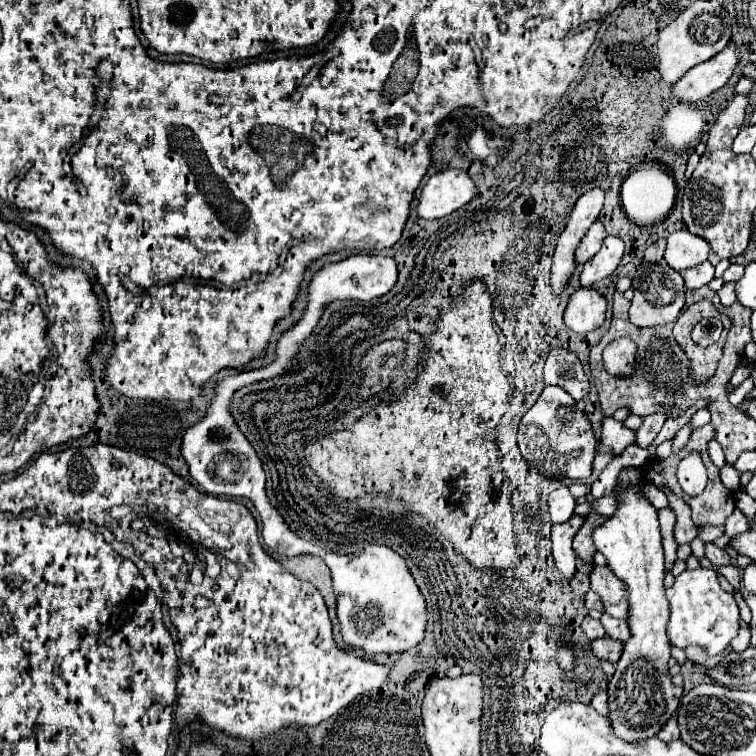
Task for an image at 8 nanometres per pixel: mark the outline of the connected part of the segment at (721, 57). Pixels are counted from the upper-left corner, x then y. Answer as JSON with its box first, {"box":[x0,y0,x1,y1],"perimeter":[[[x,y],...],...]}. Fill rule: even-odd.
{"box":[672,43,738,103],"perimeter":[[[728,43],[710,61],[704,61],[686,71],[682,79],[672,85],[672,97],[676,97],[680,103],[694,103],[708,97],[726,85],[736,63],[738,51],[732,43]]]}

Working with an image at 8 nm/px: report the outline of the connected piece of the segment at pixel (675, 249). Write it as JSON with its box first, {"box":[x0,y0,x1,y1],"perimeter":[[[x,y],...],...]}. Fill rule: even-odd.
{"box":[664,227,710,271],"perimeter":[[[684,227],[684,229],[668,235],[664,259],[672,269],[684,271],[688,267],[694,267],[694,265],[700,265],[702,261],[706,261],[708,251],[710,251],[708,241],[700,239],[700,235],[692,235]]]}

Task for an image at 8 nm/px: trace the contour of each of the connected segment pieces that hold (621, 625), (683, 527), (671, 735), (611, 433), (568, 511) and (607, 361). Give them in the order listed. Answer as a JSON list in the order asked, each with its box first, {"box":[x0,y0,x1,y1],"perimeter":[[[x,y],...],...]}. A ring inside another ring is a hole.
[{"box":[600,615,630,641],"perimeter":[[[602,615],[602,619],[600,619],[600,623],[604,625],[604,629],[606,629],[606,635],[608,637],[612,637],[612,639],[616,639],[616,641],[628,641],[630,639],[630,631],[628,631],[628,623],[626,621],[618,621],[618,619],[612,619],[610,615]]]},{"box":[667,493,697,545],"perimeter":[[[667,493],[669,507],[676,514],[676,525],[674,527],[674,537],[678,545],[690,543],[697,537],[697,527],[691,519],[691,510],[685,501],[673,494]]]},{"box":[658,715,680,741],"perimeter":[[[672,715],[672,717],[668,719],[668,723],[660,729],[658,737],[660,737],[662,741],[676,741],[676,739],[680,739],[680,731],[678,731],[678,723],[676,723],[676,717],[674,717],[674,715]]]},{"box":[600,417,636,457],"perimeter":[[[604,417],[600,445],[608,447],[612,457],[618,457],[624,453],[626,447],[636,445],[636,433],[632,429],[628,429],[624,423],[616,421],[614,417]]]},{"box":[548,487,574,523],"perimeter":[[[558,487],[556,491],[550,493],[548,497],[548,507],[550,507],[550,519],[552,523],[564,523],[574,515],[574,497],[570,495],[568,487]]]},{"box":[604,339,636,375],"perimeter":[[[614,339],[604,349],[604,365],[612,375],[628,375],[634,365],[636,345],[630,339]]]}]

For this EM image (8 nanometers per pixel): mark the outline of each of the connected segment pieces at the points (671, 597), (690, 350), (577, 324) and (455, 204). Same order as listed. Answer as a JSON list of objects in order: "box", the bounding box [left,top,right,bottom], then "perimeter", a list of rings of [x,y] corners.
[{"box":[666,569,740,657],"perimeter":[[[686,569],[682,571],[674,585],[666,589],[666,599],[670,603],[670,619],[666,623],[666,633],[670,643],[676,647],[696,645],[706,655],[716,657],[720,655],[736,637],[740,629],[740,607],[732,593],[724,591],[716,579],[716,571],[712,569]]]},{"box":[674,315,732,383],"perimeter":[[[724,315],[724,321],[722,321],[722,323],[725,326],[722,332],[723,338],[714,345],[706,348],[698,347],[698,345],[690,339],[690,327],[688,327],[688,331],[682,331],[680,317],[678,317],[678,321],[676,321],[676,325],[674,325],[674,339],[682,345],[682,349],[684,349],[686,355],[690,357],[690,361],[692,361],[692,371],[694,371],[694,379],[696,379],[698,383],[706,381],[706,379],[716,371],[717,365],[722,358],[724,340],[732,324],[726,315]]]},{"box":[564,287,606,333],"perimeter":[[[578,287],[564,309],[564,323],[576,333],[588,333],[604,323],[606,299],[594,287]]]},{"box":[418,169,476,219],"perimeter":[[[444,169],[434,173],[422,189],[418,201],[418,217],[440,219],[460,209],[476,195],[476,187],[466,171]]]}]

